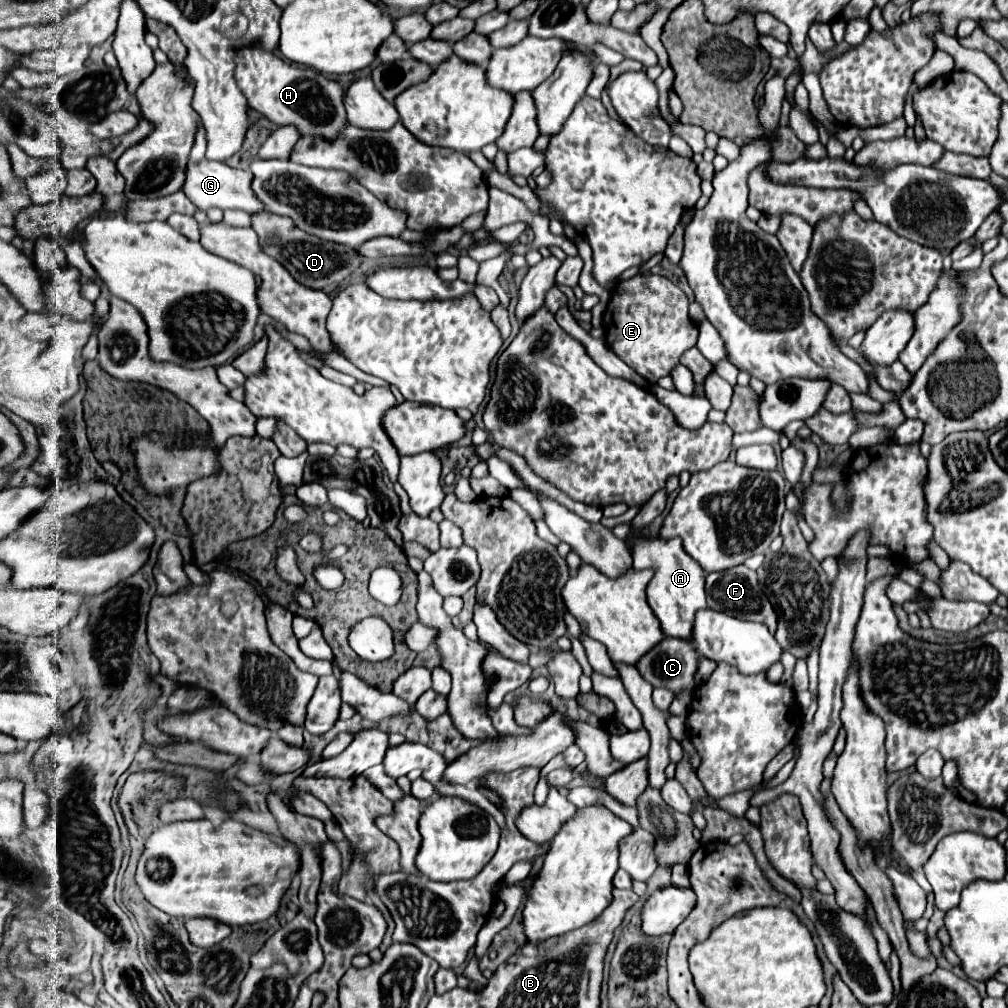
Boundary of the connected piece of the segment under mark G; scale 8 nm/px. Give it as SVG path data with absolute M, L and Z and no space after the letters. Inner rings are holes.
M202 160L200 164L190 164L186 172L186 184L182 192L200 208L220 208L220 210L244 210L248 214L258 214L264 212L266 206L258 200L258 196L252 190L252 172L246 170L236 170L226 166L224 162L212 162L212 160Z

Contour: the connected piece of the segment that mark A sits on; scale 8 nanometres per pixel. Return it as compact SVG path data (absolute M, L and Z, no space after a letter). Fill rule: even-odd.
M632 522L618 524L612 530L620 540L628 540L634 544L634 570L644 570L644 568L654 568L654 576L648 582L648 602L650 608L654 610L656 618L662 624L662 632L666 636L676 636L676 638L686 638L690 640L690 628L694 622L694 614L700 608L706 608L706 598L704 598L704 570L698 566L694 558L686 554L682 548L680 538L646 538L640 534L638 528L632 526Z

